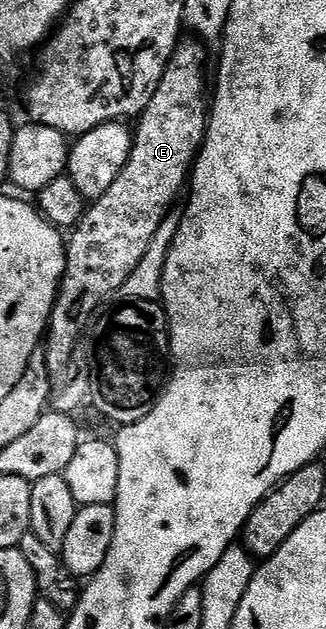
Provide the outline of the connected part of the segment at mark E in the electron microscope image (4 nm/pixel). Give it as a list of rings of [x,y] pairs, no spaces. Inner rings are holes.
[[[182,40],[176,45],[176,51],[168,62],[166,72],[150,104],[141,112],[135,123],[132,151],[122,172],[118,172],[118,180],[110,184],[110,192],[106,192],[106,196],[95,199],[85,209],[80,223],[72,227],[67,235],[64,279],[60,282],[60,290],[56,294],[50,325],[46,331],[45,354],[53,383],[63,383],[69,377],[67,376],[68,369],[72,366],[72,357],[75,356],[76,345],[80,342],[80,326],[93,321],[94,315],[105,305],[103,302],[111,294],[119,295],[130,272],[134,272],[134,268],[138,268],[138,264],[142,261],[142,256],[146,256],[146,248],[150,248],[150,240],[154,240],[154,232],[158,232],[164,217],[175,207],[172,205],[175,204],[180,189],[182,189],[181,194],[185,189],[184,181],[187,178],[189,181],[193,173],[196,155],[200,153],[204,144],[204,132],[210,125],[210,106],[206,101],[206,94],[204,98],[204,49],[206,46],[203,41],[191,41]]]

